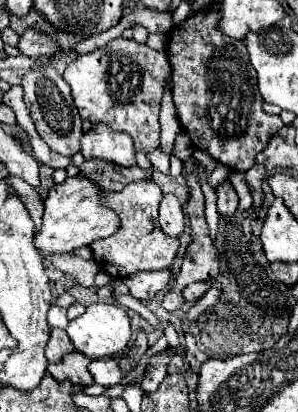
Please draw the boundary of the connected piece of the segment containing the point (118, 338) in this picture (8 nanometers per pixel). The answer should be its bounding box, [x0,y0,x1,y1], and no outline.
[67,303,131,359]

